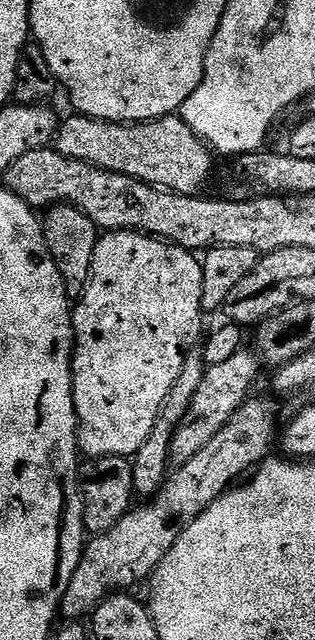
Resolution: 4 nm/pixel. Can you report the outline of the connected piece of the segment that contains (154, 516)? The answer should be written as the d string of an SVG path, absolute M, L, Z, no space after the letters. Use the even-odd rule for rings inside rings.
M256 397L245 401L243 407L227 419L227 427L223 427L223 431L219 431L199 455L176 466L166 476L161 488L141 503L145 505L130 508L111 531L96 534L82 548L75 575L71 575L71 583L67 583L67 591L59 606L60 616L65 617L66 622L80 622L92 615L106 597L118 590L128 590L128 585L148 582L181 532L195 523L209 505L214 505L215 499L226 496L234 483L240 482L270 456L269 448L272 445L274 448L279 433L277 417L273 414L271 402Z

